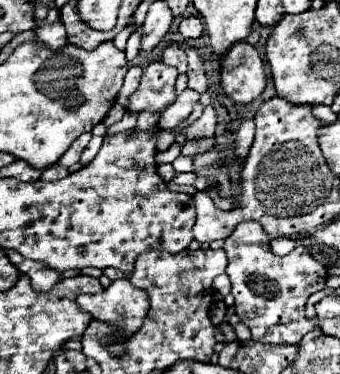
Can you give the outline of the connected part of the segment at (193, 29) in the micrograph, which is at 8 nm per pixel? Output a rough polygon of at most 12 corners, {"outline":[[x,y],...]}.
{"outline":[[190,16],[180,22],[178,30],[184,38],[200,38],[204,24]]}

